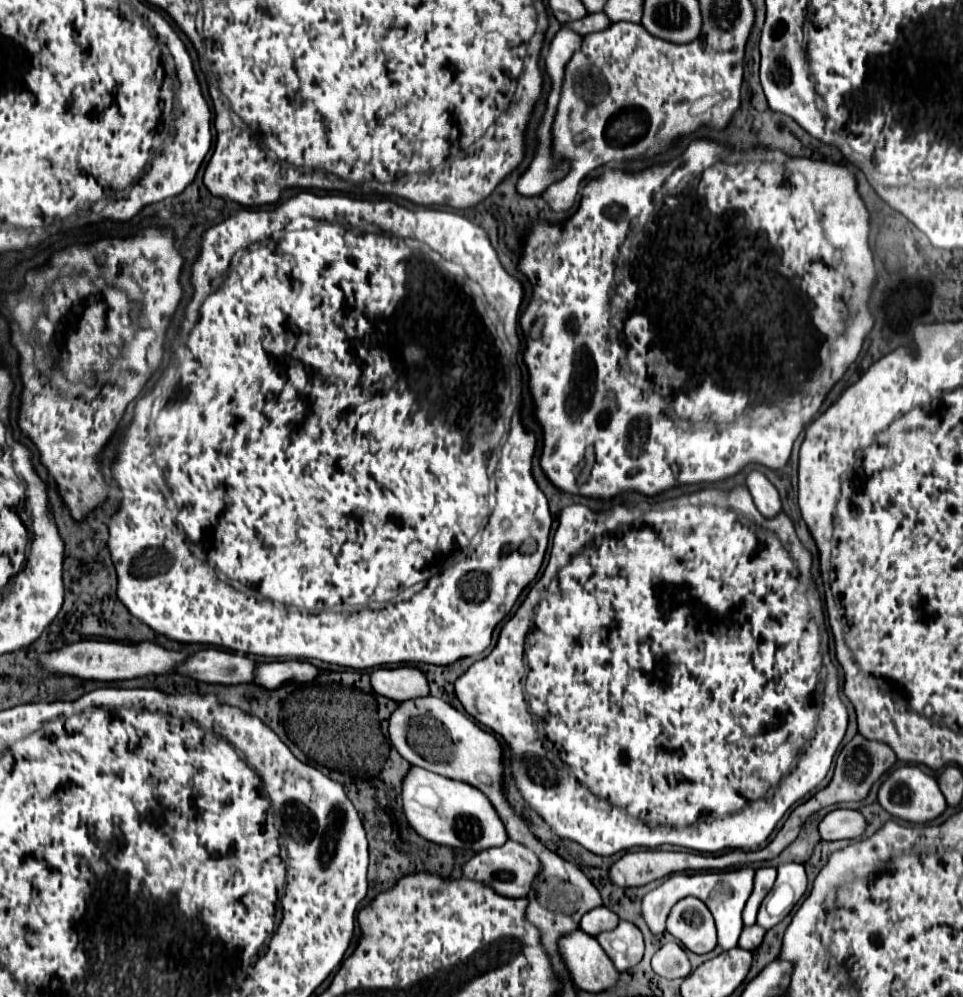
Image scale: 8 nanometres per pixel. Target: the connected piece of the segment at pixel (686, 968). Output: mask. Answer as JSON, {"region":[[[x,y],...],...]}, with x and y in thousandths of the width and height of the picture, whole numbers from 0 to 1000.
{"region":[[[693,945],[691,949],[686,949],[680,955],[676,969],[688,981],[711,981],[718,975],[713,957],[703,945]]]}

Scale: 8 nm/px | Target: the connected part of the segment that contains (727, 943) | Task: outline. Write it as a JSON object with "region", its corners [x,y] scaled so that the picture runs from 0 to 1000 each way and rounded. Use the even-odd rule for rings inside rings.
{"region":[[[767,871],[767,873],[755,873],[755,875],[730,875],[730,877],[718,877],[718,879],[699,877],[680,893],[668,899],[668,921],[678,937],[686,937],[691,935],[691,921],[697,909],[711,899],[722,899],[734,907],[734,911],[738,913],[742,921],[745,947],[749,949],[749,953],[759,953],[765,949],[767,937],[772,933],[769,915],[778,897],[780,897],[780,871]]]}

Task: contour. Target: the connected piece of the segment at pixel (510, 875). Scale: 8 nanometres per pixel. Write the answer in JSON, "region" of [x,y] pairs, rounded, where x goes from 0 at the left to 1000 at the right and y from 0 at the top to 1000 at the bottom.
{"region":[[[526,843],[522,849],[508,851],[508,853],[493,857],[479,871],[483,881],[499,885],[504,889],[510,889],[516,897],[526,899],[526,901],[543,901],[549,895],[551,885],[560,877],[560,873],[562,873],[562,867],[558,865],[558,859],[549,851],[545,851],[533,843]]]}

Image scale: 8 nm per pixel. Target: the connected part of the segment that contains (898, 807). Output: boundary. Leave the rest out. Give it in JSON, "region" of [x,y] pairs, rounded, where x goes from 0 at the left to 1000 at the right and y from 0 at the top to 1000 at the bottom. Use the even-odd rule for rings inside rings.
{"region":[[[948,766],[934,768],[921,778],[921,782],[913,788],[913,806],[923,816],[927,816],[936,822],[942,822],[942,824],[952,824],[952,826],[973,820],[983,810],[983,804],[973,788],[971,778],[963,776],[961,772],[956,772],[954,768],[948,768]]]}

